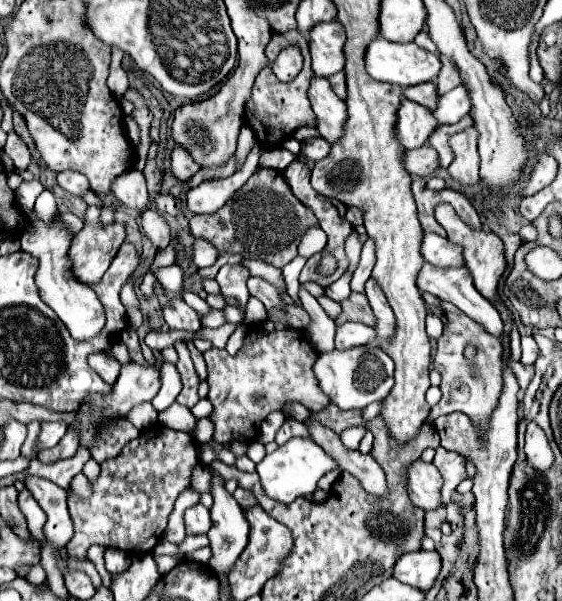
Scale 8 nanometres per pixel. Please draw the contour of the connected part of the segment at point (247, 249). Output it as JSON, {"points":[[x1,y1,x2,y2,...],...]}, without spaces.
{"points":[[258,167,230,203,214,215,194,215,190,219,190,233,208,239,218,251,232,251,246,259,262,259,274,267,282,267,296,257,300,237,314,225,318,225,318,219,294,197,280,171]]}

